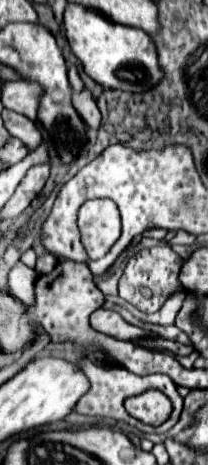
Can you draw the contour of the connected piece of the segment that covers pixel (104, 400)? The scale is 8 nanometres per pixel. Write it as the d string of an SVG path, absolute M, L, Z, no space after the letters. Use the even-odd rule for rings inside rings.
M83 358L83 362L79 360L77 366L85 372L85 376L87 376L89 382L91 382L91 388L87 390L87 394L83 394L81 400L75 404L75 412L77 412L77 414L121 420L121 422L127 422L127 424L139 428L141 432L157 432L157 434L167 432L167 430L179 420L179 414L181 414L181 408L183 408L183 398L179 396L177 386L171 382L171 378L167 375L152 374L148 376L137 376L137 374L133 374L133 372L129 372L129 370L125 370L125 368L121 368L119 364L115 364L115 366L113 366L113 364L109 364L109 366L99 366L99 364L91 362L89 358ZM151 388L163 392L163 394L171 400L171 404L173 404L173 412L171 412L171 416L169 416L167 422L163 422L161 426L147 426L147 424L143 424L143 422L131 418L131 416L125 412L125 408L123 408L123 400L125 400L127 396L135 396L135 394L141 394L141 392L145 392Z

